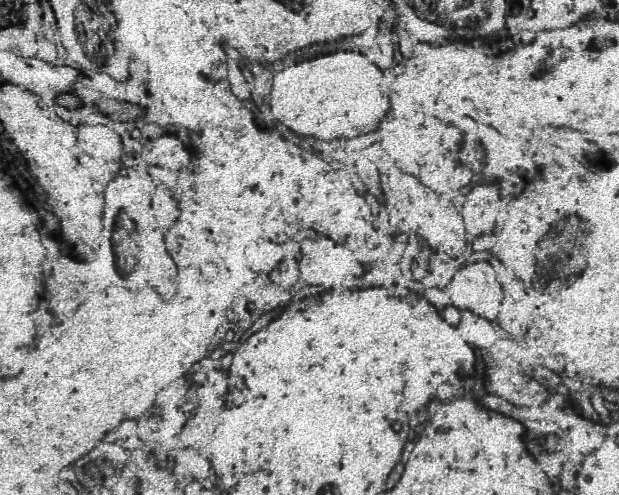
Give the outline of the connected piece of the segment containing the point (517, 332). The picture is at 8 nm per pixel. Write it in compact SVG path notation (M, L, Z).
M494 261L494 269L504 289L498 325L512 337L524 337L530 327L530 305L526 305L528 293L524 291L524 283L504 263Z

